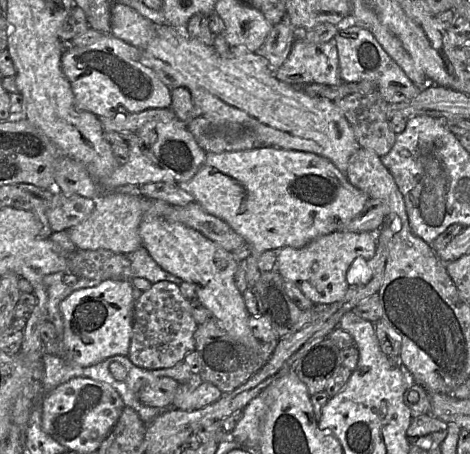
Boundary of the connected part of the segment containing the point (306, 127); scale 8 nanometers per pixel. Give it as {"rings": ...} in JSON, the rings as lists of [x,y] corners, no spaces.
{"rings":[[[159,27],[156,36],[143,50],[142,57],[171,90],[185,87],[190,91],[199,115],[243,124],[253,130],[260,146],[314,153],[328,159],[345,173],[351,156],[360,146],[335,102],[311,96],[278,80],[259,52],[242,47],[231,49],[232,56],[223,58],[212,46]]]}

